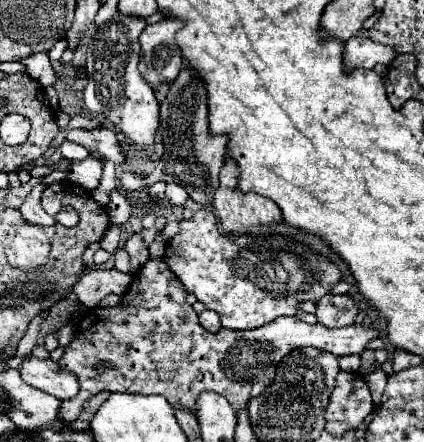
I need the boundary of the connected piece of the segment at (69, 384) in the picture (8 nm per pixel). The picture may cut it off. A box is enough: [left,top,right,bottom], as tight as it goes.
[20,356,80,400]

